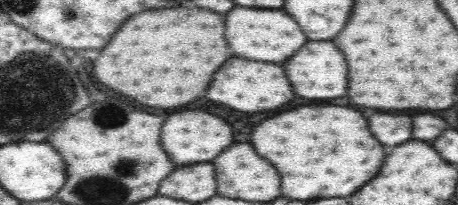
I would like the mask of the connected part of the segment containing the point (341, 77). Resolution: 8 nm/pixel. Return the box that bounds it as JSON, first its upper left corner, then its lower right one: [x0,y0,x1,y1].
[283,41,347,99]

